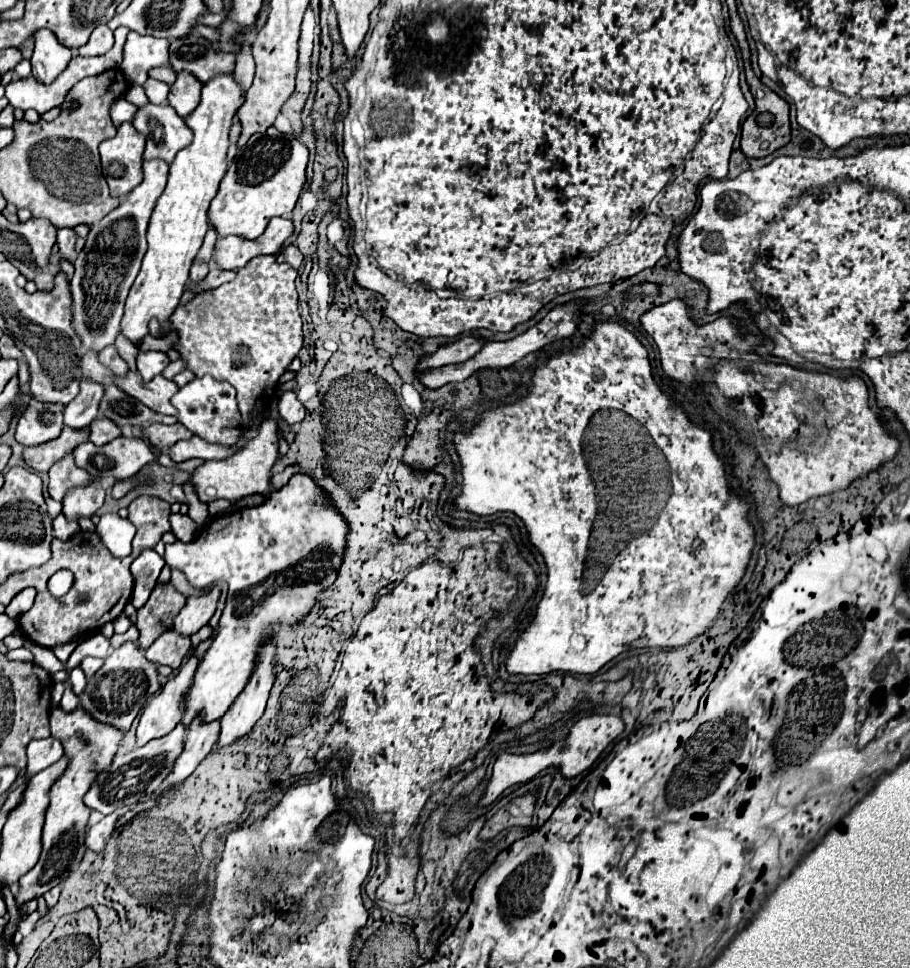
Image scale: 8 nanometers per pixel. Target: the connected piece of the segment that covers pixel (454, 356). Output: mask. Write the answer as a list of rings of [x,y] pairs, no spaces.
[[[463,337],[459,341],[453,341],[449,345],[441,345],[437,349],[437,353],[425,357],[425,361],[421,361],[421,365],[417,369],[433,369],[433,367],[443,367],[449,363],[461,363],[467,361],[471,357],[475,357],[483,345],[487,341],[485,339],[477,339],[477,337]]]

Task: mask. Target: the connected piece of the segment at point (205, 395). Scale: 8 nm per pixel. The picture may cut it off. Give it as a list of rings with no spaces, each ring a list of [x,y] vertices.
[[[203,375],[203,377],[189,381],[185,387],[181,387],[173,395],[171,403],[179,411],[177,413],[179,423],[183,423],[189,431],[203,437],[205,441],[233,445],[233,441],[237,437],[241,437],[241,433],[245,431],[245,425],[243,425],[241,413],[239,413],[236,391],[233,391],[233,387],[229,383],[221,383],[221,381],[213,379],[211,375]]]

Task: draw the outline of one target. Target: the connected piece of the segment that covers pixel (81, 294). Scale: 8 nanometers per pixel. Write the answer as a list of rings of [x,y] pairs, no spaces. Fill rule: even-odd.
[[[145,161],[143,171],[145,179],[125,197],[125,201],[91,227],[87,243],[75,259],[75,275],[71,279],[73,327],[83,341],[83,347],[93,353],[101,353],[101,349],[113,345],[119,335],[127,293],[147,251],[147,225],[155,203],[167,185],[169,165],[165,161]]]

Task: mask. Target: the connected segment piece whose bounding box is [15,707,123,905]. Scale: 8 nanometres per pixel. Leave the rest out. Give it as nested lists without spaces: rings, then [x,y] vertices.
[[[55,707],[51,711],[51,737],[63,743],[65,755],[69,757],[69,765],[49,789],[49,807],[45,811],[45,827],[43,827],[43,851],[37,865],[19,881],[21,891],[15,895],[17,905],[47,893],[51,887],[55,887],[69,875],[73,861],[81,863],[87,851],[85,837],[87,837],[87,821],[91,815],[91,809],[83,803],[83,797],[95,783],[97,775],[111,767],[113,757],[121,745],[123,731],[113,725],[95,721],[83,707],[77,707],[75,711],[69,713],[63,711],[61,707]]]

